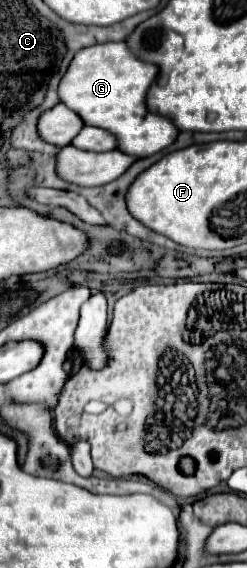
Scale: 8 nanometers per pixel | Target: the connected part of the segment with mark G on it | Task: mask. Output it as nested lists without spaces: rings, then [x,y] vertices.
[[[127,43],[91,45],[73,57],[65,77],[59,83],[59,97],[67,107],[81,113],[85,125],[113,131],[121,143],[121,151],[143,159],[167,149],[179,135],[179,129],[169,117],[151,113],[145,103],[147,91],[157,73],[159,67],[141,61],[135,53],[131,53]]]

